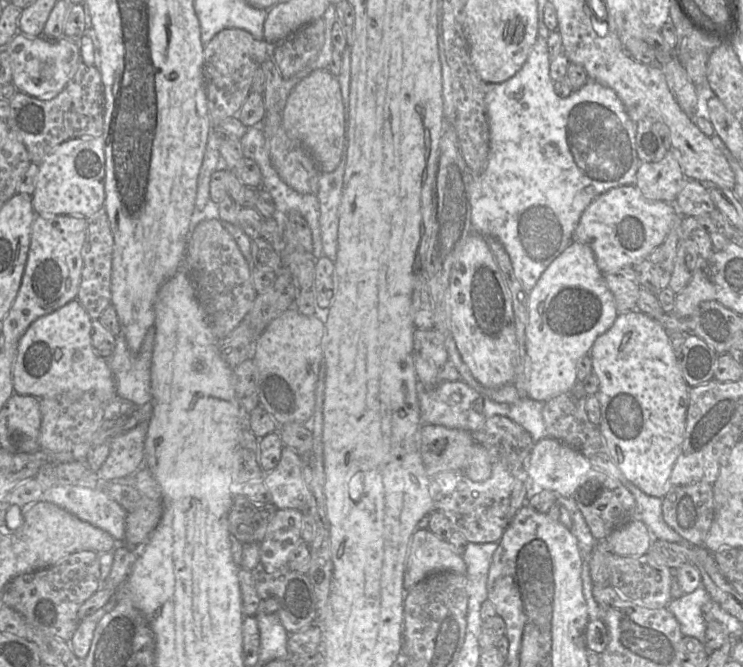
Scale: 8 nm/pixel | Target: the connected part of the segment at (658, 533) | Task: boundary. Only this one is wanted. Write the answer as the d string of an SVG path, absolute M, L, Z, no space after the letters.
M625 482L636 501L635 518L642 521L654 539L671 543L687 543L672 530L664 521L662 515L662 499L645 494L632 483Z

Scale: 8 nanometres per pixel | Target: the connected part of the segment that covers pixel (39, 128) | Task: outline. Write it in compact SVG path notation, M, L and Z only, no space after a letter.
M83 61L56 97L42 100L19 91L9 104L7 125L18 134L26 146L31 162L37 164L40 164L58 145L69 139L102 137L104 133L105 97L101 73L97 66L87 65Z

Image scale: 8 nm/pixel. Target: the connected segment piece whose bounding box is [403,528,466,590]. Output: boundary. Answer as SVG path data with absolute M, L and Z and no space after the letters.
M428 528L416 529L409 541L404 573L404 588L410 590L427 576L438 572L466 574L466 564L448 540L442 540Z

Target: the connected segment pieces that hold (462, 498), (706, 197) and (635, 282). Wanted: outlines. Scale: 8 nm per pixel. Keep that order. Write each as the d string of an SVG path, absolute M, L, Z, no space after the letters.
M493 416L471 433L472 438L483 446L489 455L491 476L482 482L474 482L461 471L442 471L431 476L431 495L435 509L440 510L450 521L452 531L458 531L468 542L489 543L499 542L510 519L510 497L515 478L523 468L527 470L526 462L535 444L531 435L520 425L504 416Z
M684 180L674 202L681 215L697 217L710 214L716 208L705 186L696 180Z
M633 267L605 274L604 279L614 295L619 314L637 309L636 304L642 287Z

